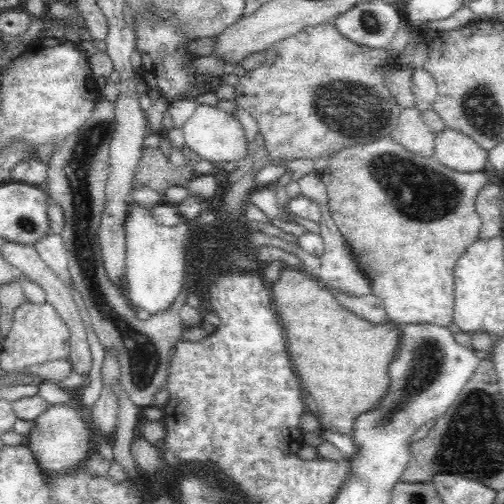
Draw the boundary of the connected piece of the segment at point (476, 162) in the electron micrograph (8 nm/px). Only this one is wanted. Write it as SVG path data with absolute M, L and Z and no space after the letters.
M445 128L435 134L434 158L458 172L484 171L489 152L459 131Z

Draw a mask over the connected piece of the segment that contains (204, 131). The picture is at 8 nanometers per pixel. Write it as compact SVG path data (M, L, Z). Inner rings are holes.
M199 104L183 125L185 145L216 166L224 162L240 160L246 155L246 136L240 122L217 106Z

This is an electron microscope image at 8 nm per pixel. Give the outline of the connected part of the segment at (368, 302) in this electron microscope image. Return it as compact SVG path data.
M328 287L327 289L335 296L340 306L347 308L356 316L363 318L363 320L374 325L384 324L387 321L384 303L374 293L370 292L364 296L356 296L344 291L338 291L334 287Z

